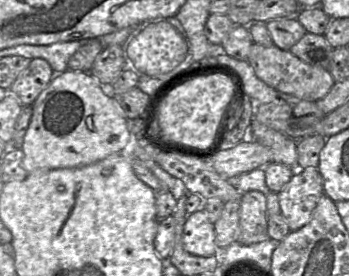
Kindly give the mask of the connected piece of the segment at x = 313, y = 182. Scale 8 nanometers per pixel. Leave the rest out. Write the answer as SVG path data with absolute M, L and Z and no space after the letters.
M317 168L293 170L290 181L277 193L280 210L291 231L305 226L323 195L323 179Z

